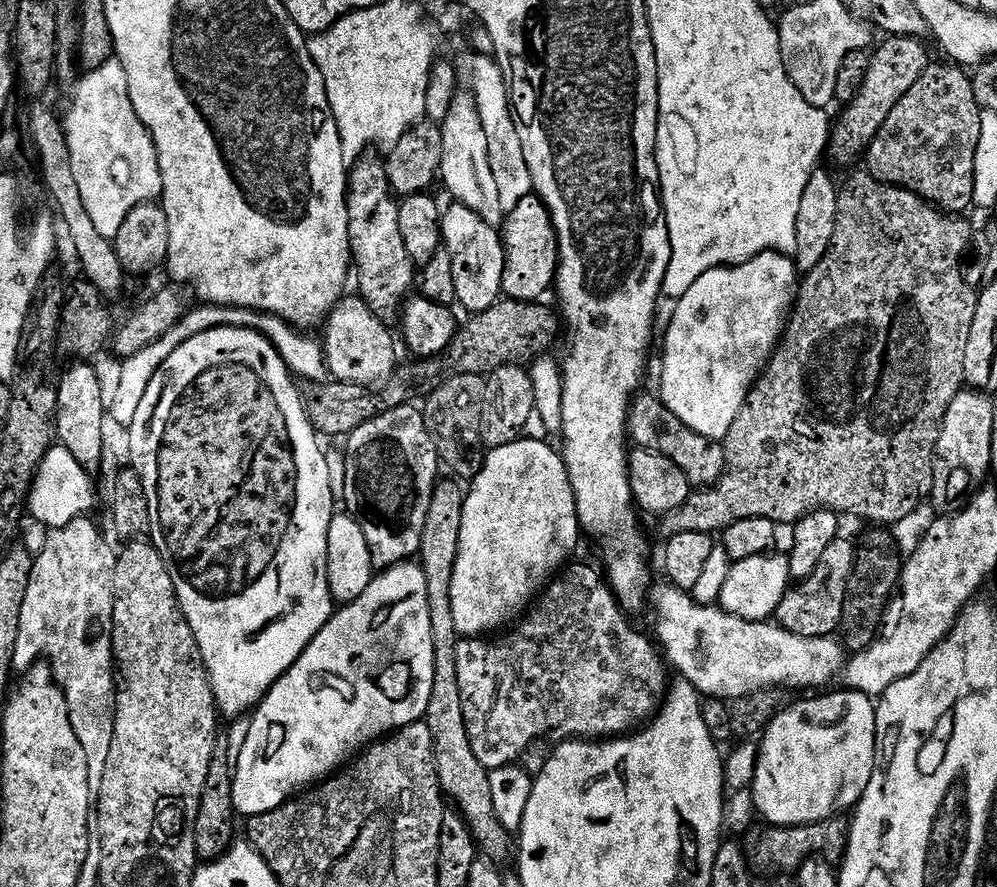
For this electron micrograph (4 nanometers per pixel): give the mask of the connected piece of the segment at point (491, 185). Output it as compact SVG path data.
M457 91L450 102L449 113L440 124L442 134L442 162L440 163L439 179L444 180L451 199L458 204L464 204L482 222L499 229L506 219L502 210L502 202L498 202L498 182L494 182L494 170L490 170L490 150L486 146L486 132L482 130L482 122L478 114L476 99L471 91Z

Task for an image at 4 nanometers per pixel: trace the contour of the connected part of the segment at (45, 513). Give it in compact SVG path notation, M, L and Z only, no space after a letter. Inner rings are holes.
M53 446L49 448L46 455L42 458L42 462L38 466L36 475L32 477L32 483L28 489L26 497L26 508L32 516L40 524L45 524L45 529L51 530L61 528L70 523L72 520L79 520L89 515L88 511L96 504L96 492L92 489L93 477L90 473L75 460L70 450L61 447Z

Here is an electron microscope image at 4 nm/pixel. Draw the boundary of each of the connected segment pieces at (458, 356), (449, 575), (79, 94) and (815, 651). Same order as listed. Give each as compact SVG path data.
M501 298L497 300L494 306L490 306L484 312L475 313L469 320L472 321L470 321L465 328L463 325L463 327L457 331L456 337L450 341L447 348L445 348L440 355L416 358L411 361L413 364L401 363L391 379L379 390L373 390L371 387L363 384L351 384L345 380L329 379L323 384L309 383L302 392L304 409L308 415L308 421L312 423L313 428L316 429L321 437L340 436L340 438L346 438L354 430L358 430L358 426L362 426L362 422L374 418L379 412L394 410L398 406L415 401L414 398L419 392L422 392L422 394L432 392L434 386L440 384L442 378L447 377L449 374L460 373L462 375L487 377L489 373L507 364L527 365L537 357L545 355L550 349L548 347L550 347L555 340L557 343L558 337L562 332L562 324L558 319L557 313L555 316L555 314L544 305L544 302L529 302L527 300Z
M441 479L432 491L418 553L418 563L426 576L434 642L434 684L423 721L428 724L433 739L437 777L440 779L443 795L451 803L452 800L456 803L453 804L455 811L464 817L468 829L472 831L472 839L475 840L477 849L487 859L501 862L500 860L506 859L511 852L513 855L514 836L503 828L494 812L490 796L489 769L484 768L482 762L478 762L474 750L470 750L470 738L466 734L466 718L462 710L462 690L458 690L458 633L450 606L450 582L454 578L454 562L458 558L458 538L462 532L462 510L466 492L463 487L460 489L455 484L455 479L452 480Z
M107 60L93 72L84 72L72 92L68 117L63 117L64 136L68 140L74 182L82 194L82 206L102 238L115 241L126 214L134 206L151 204L161 199L164 187L158 166L158 154L148 132L130 102L126 70L119 60Z
M661 582L660 585L653 587L650 592L650 604L656 607L656 636L659 647L662 649L663 655L666 657L667 663L672 664L677 668L679 675L683 679L688 680L694 685L697 692L701 697L708 698L713 696L716 700L727 700L727 702L733 702L738 699L742 699L744 695L749 695L754 691L762 691L766 688L782 688L785 690L791 690L791 688L816 688L812 690L820 690L823 684L828 684L832 679L839 677L843 673L846 663L846 652L843 647L835 639L827 636L819 636L818 638L802 638L798 634L790 634L785 628L781 628L772 622L761 622L758 620L743 620L738 618L734 614L724 611L719 606L708 607L706 605L700 605L698 601L693 600L691 595L683 588L676 588L673 584L667 582Z

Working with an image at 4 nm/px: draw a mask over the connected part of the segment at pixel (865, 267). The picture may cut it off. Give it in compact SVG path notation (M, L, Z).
M864 170L842 184L839 194L838 218L830 250L826 250L826 258L822 258L822 262L818 262L818 266L814 266L814 270L803 277L782 339L772 359L749 390L729 433L723 438L726 454L724 475L711 490L693 491L686 503L666 513L659 521L661 537L699 532L720 534L734 522L742 522L742 518L766 518L777 526L792 526L808 513L820 509L832 509L844 516L861 516L876 524L900 524L923 500L927 501L931 497L936 477L934 461L940 427L946 418L946 410L950 410L950 402L954 402L954 398L965 387L966 338L970 338L978 292L964 280L960 259L968 248L972 228L959 215L945 214L918 194L897 188L894 184L884 184Z

